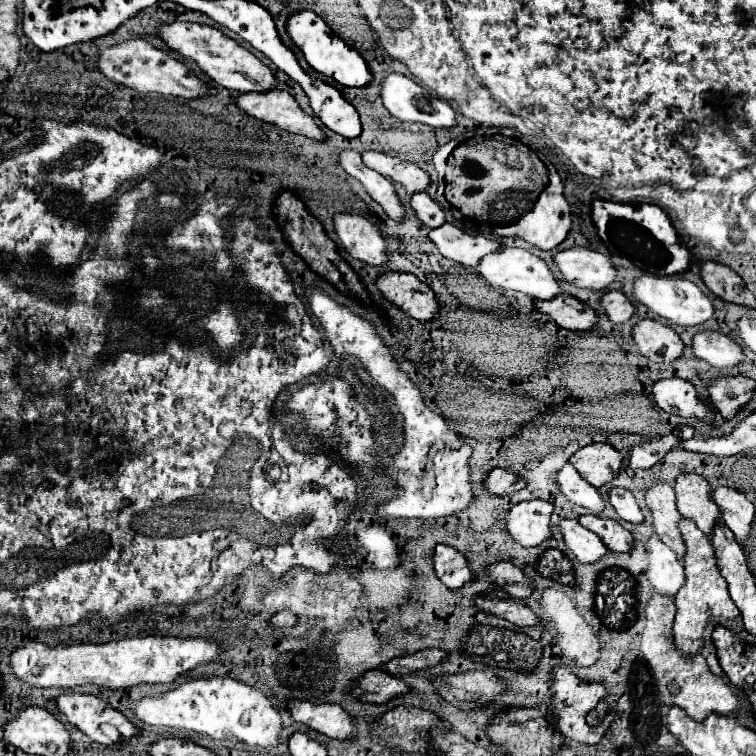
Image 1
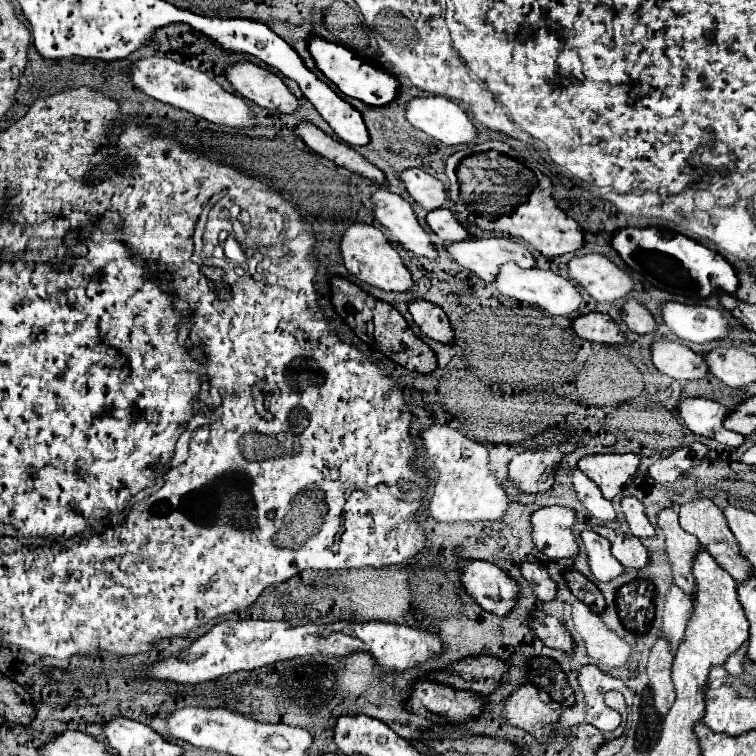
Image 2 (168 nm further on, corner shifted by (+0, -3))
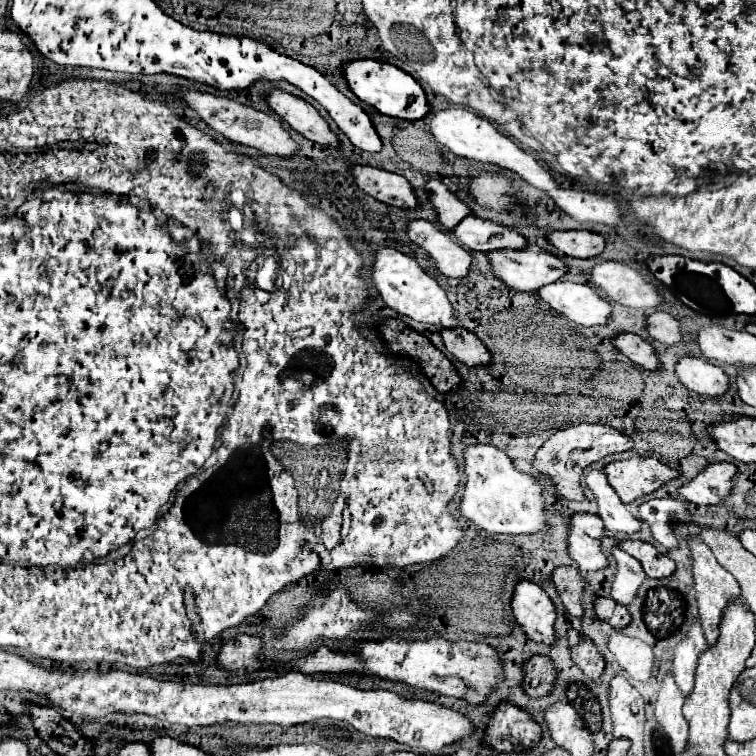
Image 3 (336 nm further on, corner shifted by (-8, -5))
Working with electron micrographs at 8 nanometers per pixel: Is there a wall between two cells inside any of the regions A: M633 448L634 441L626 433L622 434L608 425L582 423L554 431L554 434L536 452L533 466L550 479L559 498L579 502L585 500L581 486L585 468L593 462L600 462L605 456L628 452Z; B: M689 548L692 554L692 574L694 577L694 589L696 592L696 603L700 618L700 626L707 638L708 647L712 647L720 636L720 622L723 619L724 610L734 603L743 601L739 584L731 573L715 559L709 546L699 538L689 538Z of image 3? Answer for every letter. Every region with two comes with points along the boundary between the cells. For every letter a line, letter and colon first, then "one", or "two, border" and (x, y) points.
A: one
B: one

